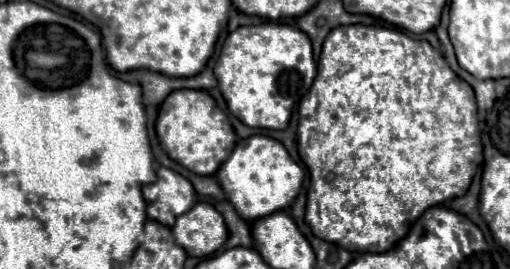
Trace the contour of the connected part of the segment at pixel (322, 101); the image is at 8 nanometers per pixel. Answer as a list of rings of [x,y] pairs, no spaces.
[[[342,25],[328,33],[322,55],[320,55],[320,71],[316,75],[316,83],[312,83],[312,91],[316,91],[316,103],[300,101],[300,125],[298,125],[298,153],[310,171],[310,188],[306,203],[306,221],[312,227],[312,233],[324,241],[336,243],[352,253],[368,251],[368,253],[384,253],[394,243],[398,243],[412,223],[434,205],[440,205],[452,197],[460,197],[468,191],[472,177],[483,163],[483,146],[476,115],[476,99],[472,87],[464,83],[446,63],[442,53],[434,49],[428,41],[416,41],[398,29],[388,27],[368,27],[368,25]]]

